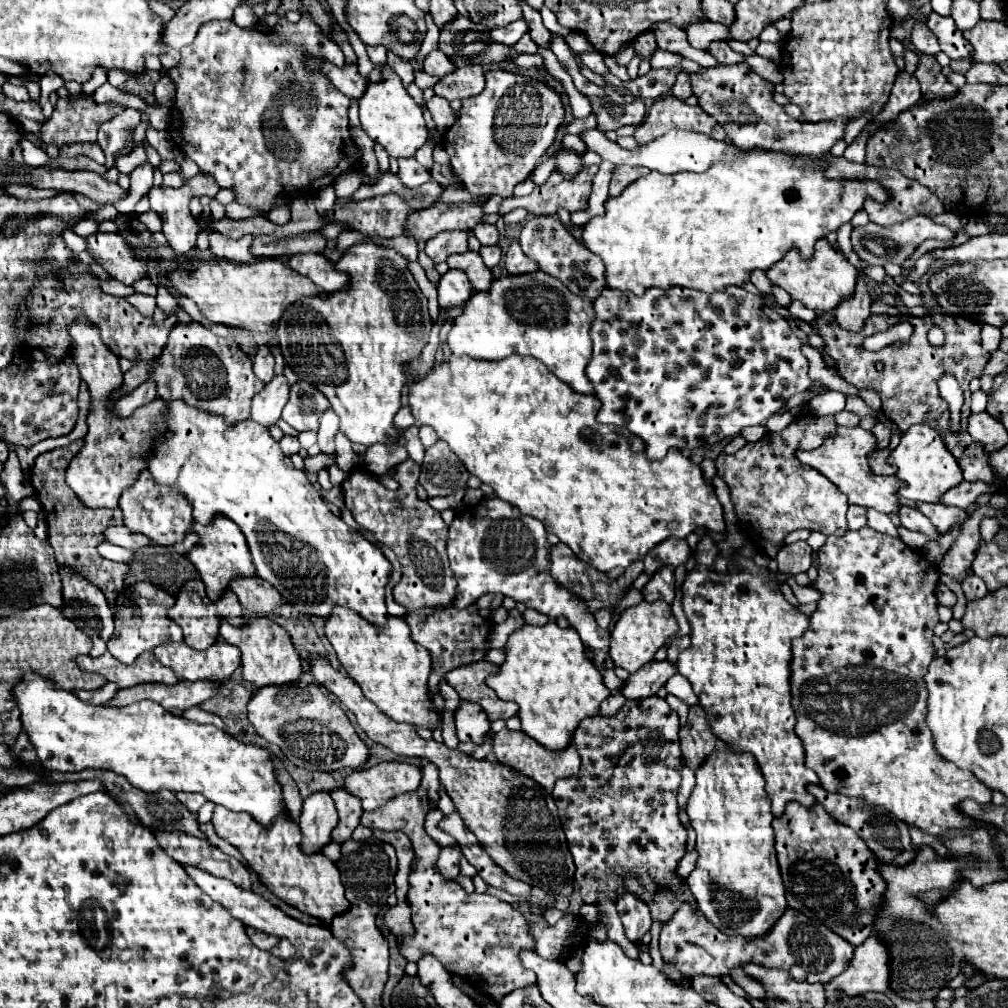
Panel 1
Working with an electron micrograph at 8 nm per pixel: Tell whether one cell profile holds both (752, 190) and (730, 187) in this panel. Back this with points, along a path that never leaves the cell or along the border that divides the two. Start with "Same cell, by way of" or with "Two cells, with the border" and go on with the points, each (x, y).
Same cell, by way of (741, 186)

